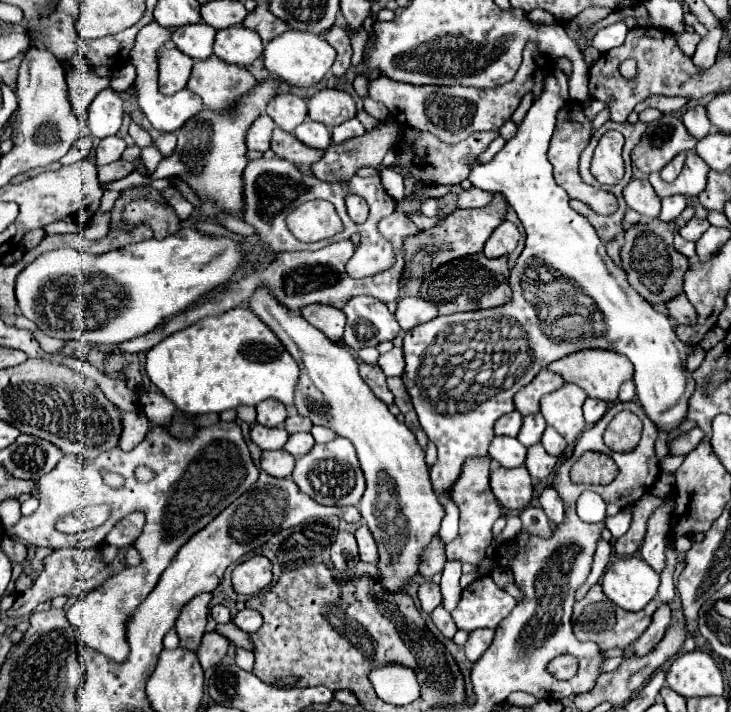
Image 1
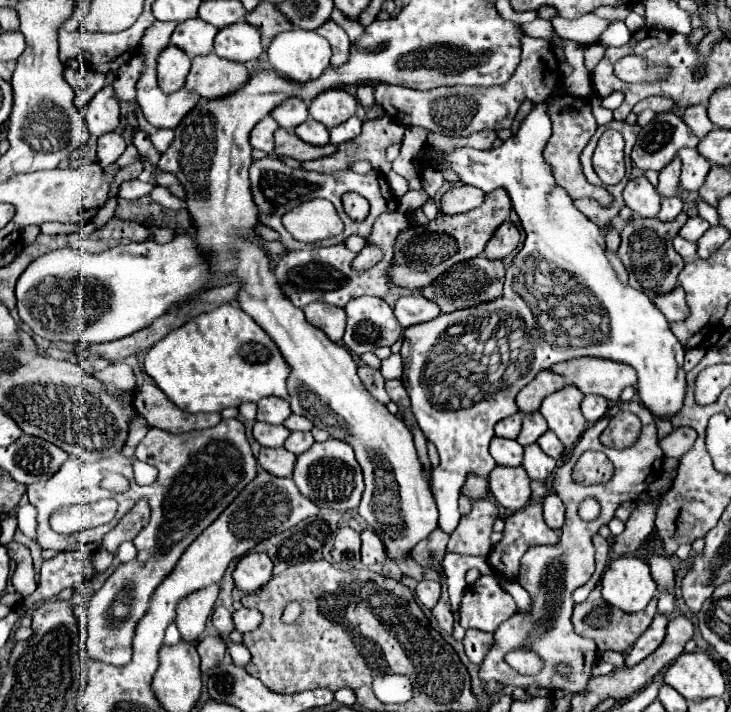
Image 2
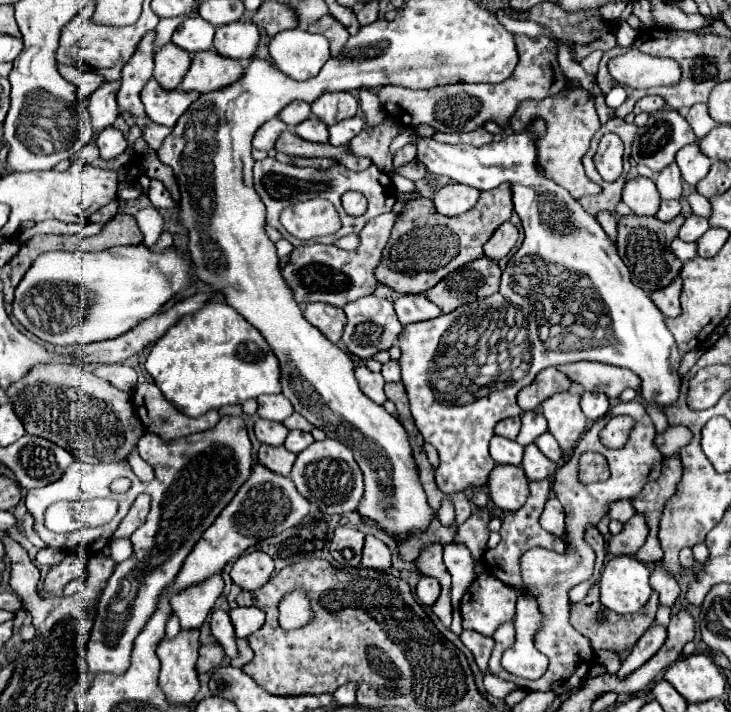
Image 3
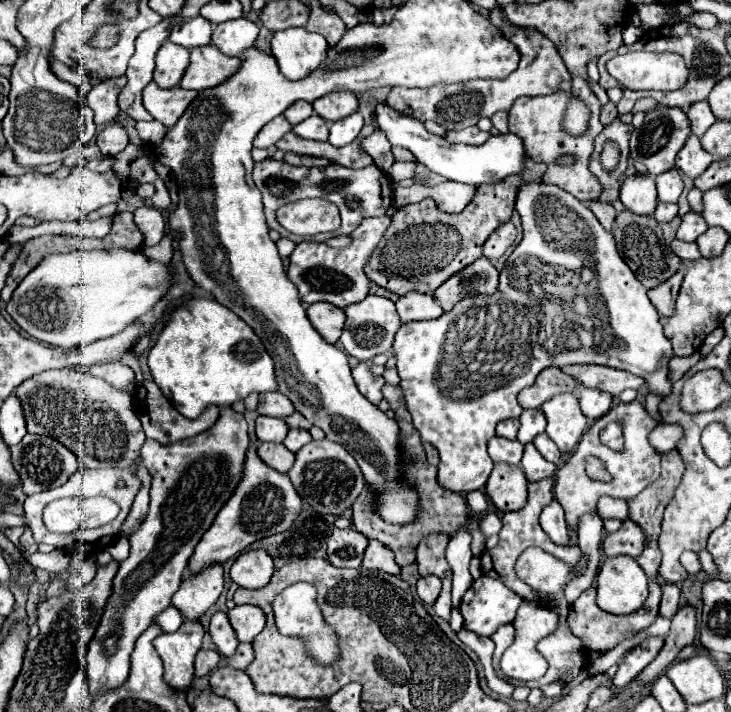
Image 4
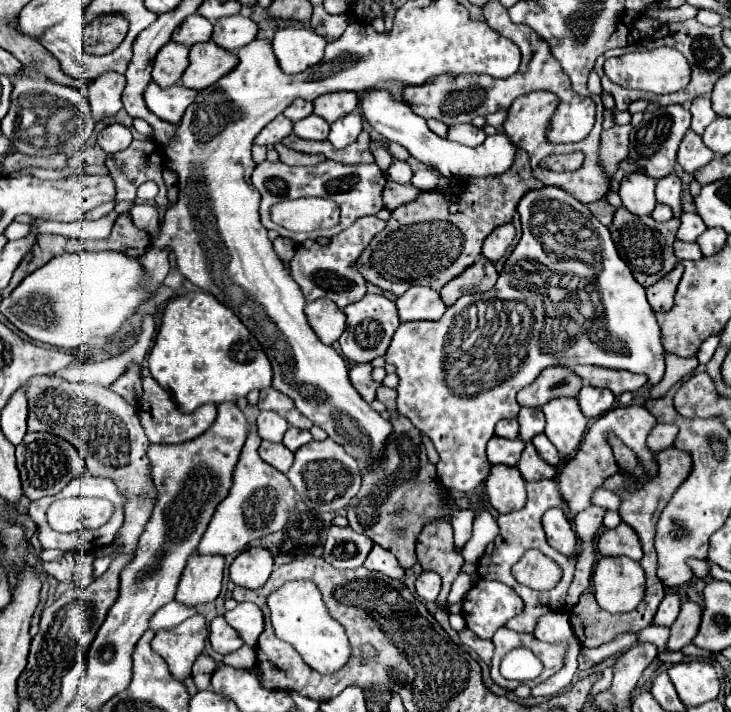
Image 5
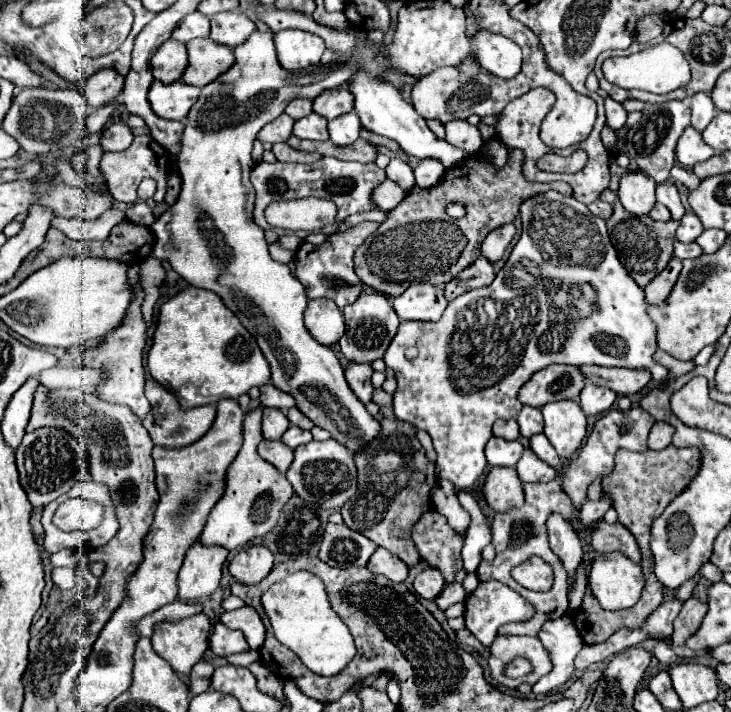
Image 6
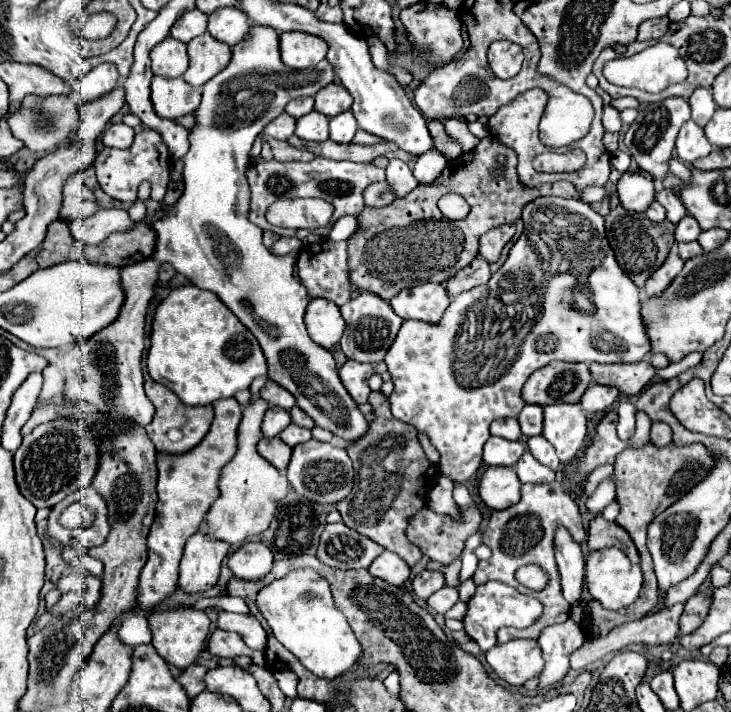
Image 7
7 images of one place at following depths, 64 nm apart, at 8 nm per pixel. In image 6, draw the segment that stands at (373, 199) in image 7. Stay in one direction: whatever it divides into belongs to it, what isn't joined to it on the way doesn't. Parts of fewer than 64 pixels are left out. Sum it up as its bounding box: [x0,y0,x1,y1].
[372,180,406,210]

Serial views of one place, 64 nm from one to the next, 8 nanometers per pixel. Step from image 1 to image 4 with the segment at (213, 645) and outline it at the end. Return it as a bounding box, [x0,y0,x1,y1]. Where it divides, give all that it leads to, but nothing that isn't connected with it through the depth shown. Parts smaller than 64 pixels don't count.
[194,650,220,678]

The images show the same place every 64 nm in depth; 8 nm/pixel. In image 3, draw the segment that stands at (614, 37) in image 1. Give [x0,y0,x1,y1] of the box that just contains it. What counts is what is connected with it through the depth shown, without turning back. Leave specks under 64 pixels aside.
[616,22,638,48]

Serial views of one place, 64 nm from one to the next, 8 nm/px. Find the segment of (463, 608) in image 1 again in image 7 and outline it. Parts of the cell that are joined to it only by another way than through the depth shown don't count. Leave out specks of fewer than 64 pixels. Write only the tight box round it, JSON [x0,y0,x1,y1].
[464,582,544,652]

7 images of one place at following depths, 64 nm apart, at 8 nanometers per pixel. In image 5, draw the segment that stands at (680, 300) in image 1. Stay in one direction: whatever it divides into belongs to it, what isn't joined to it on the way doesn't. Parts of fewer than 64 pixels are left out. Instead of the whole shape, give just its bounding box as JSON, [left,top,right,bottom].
[646,264,682,312]

